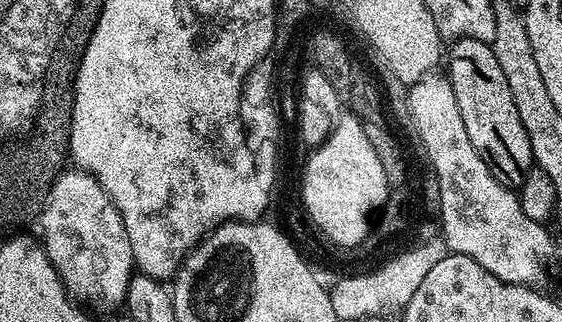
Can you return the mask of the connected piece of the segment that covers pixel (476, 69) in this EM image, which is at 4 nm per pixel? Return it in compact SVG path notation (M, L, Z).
M464 37L452 42L450 49L453 50L447 53L447 76L459 102L463 127L467 127L467 139L471 139L471 147L481 153L491 175L495 175L503 187L520 190L523 179L527 179L529 170L534 168L531 143L527 131L523 131L519 111L515 111L511 87L507 87L507 79L495 60L493 46L487 41Z

